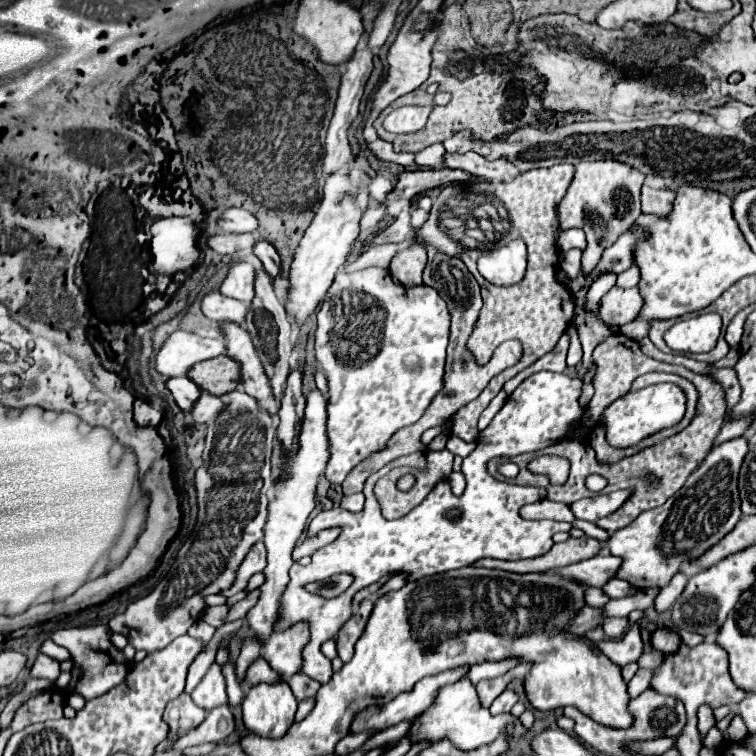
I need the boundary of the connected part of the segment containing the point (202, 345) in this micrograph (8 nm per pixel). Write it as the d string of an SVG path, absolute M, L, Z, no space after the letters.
M176 330L172 332L162 348L156 352L154 368L164 376L186 376L186 372L202 360L216 358L226 352L222 340L200 338L196 334Z

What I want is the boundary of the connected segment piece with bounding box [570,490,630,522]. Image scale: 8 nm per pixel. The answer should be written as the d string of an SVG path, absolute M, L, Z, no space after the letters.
M618 490L618 492L612 492L612 494L598 494L594 498L584 498L584 500L578 500L570 506L570 510L574 512L576 518L580 520L588 520L588 522L596 522L598 518L602 516L608 516L612 512L616 512L624 500L630 496L628 490Z

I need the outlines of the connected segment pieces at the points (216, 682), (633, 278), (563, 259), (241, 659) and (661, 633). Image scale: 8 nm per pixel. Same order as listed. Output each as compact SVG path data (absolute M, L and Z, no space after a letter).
M212 664L208 674L202 678L202 682L194 688L192 692L192 700L204 708L204 710L212 710L216 706L228 704L226 698L226 690L224 690L224 676L222 676L222 666L220 664Z
M630 266L626 272L618 274L616 286L618 286L618 288L634 288L638 282L640 282L640 272L638 272L638 268Z
M572 248L572 250L560 252L558 264L564 266L564 272L566 272L570 278L576 278L576 274L578 274L578 270L580 270L580 258L582 258L582 252L580 252L578 248Z
M248 636L244 642L242 642L242 650L240 650L240 656L236 660L236 674L238 674L238 680L244 678L244 672L246 668L260 656L260 644L258 640L254 640L254 636Z
M660 628L652 634L652 646L664 654L670 654L670 652L676 652L682 644L682 638L674 632L674 630L668 630L668 628Z

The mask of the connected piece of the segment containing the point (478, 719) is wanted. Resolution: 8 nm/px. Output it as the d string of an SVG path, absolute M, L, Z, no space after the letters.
M462 678L450 686L444 686L434 704L414 722L412 726L412 740L418 742L422 738L430 738L430 740L440 740L444 736L448 736L458 748L462 750L474 750L474 748L480 748L484 744L490 744L494 742L498 736L506 734L510 740L520 740L528 730L522 726L520 718L512 716L512 714L498 714L498 716L492 716L488 710L484 710L480 706L480 700L478 700L478 694L474 684L468 680L468 678Z

